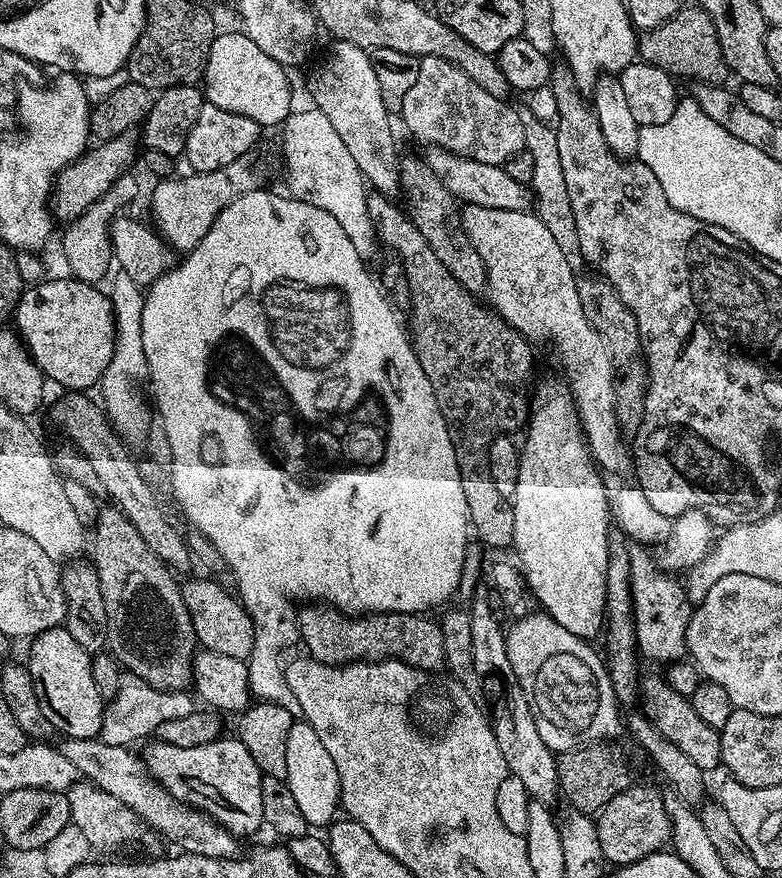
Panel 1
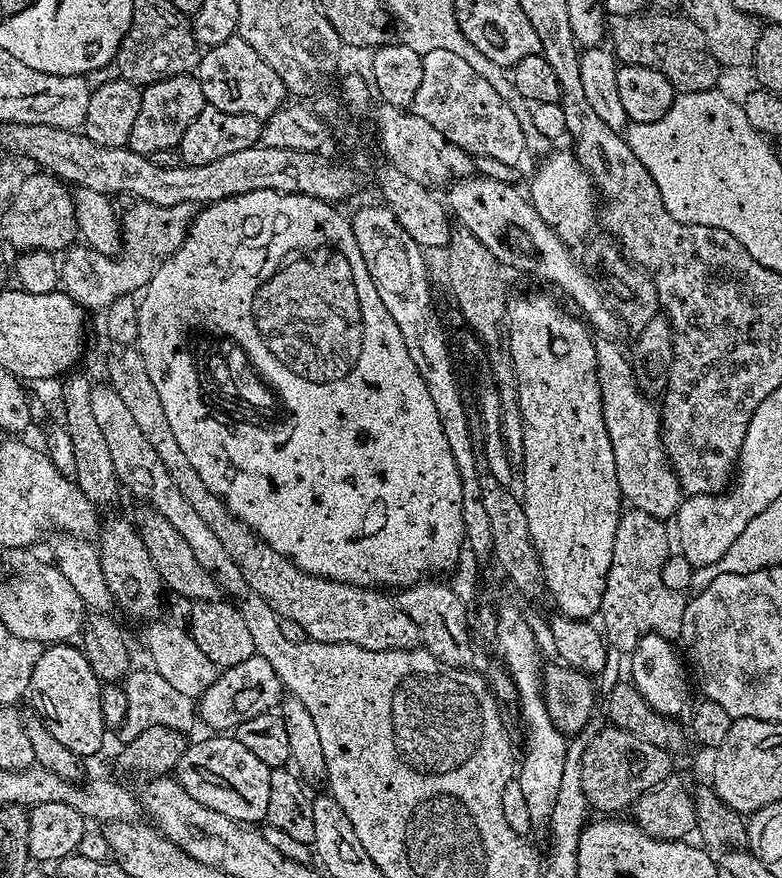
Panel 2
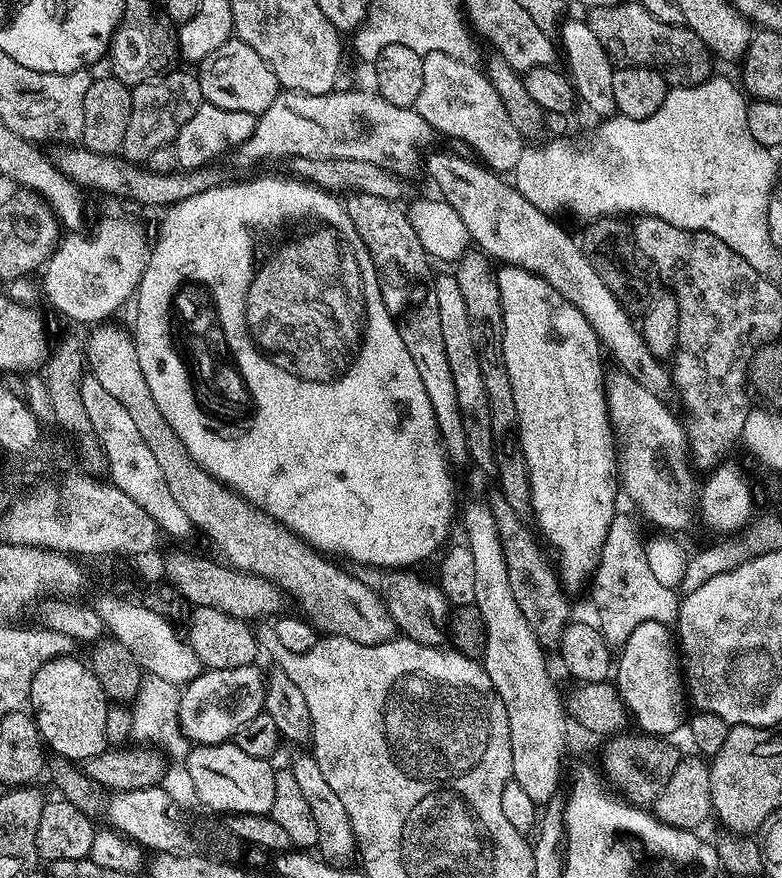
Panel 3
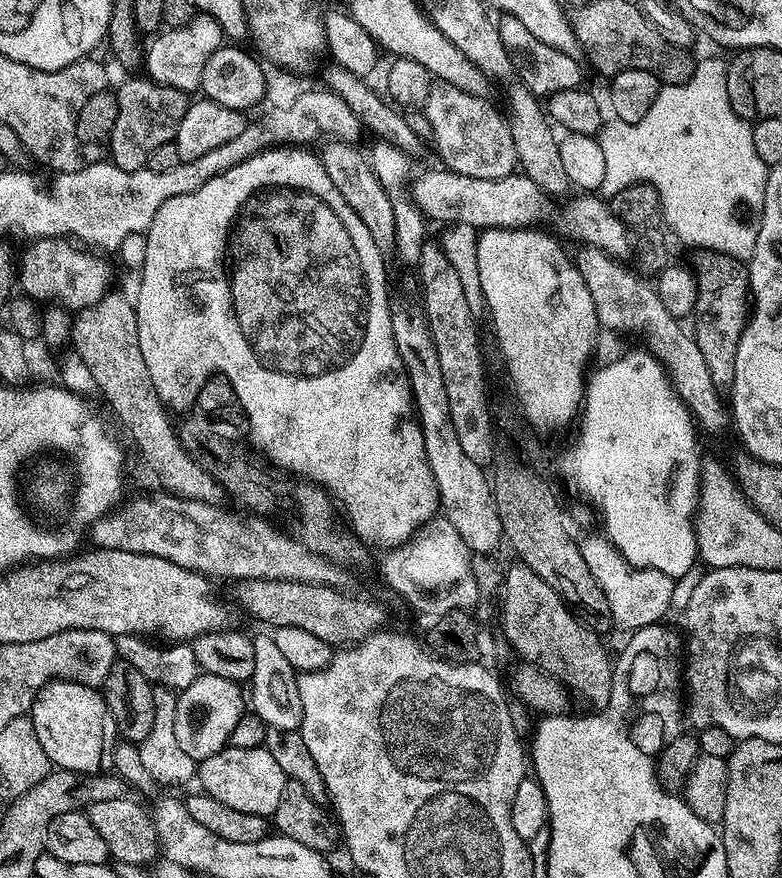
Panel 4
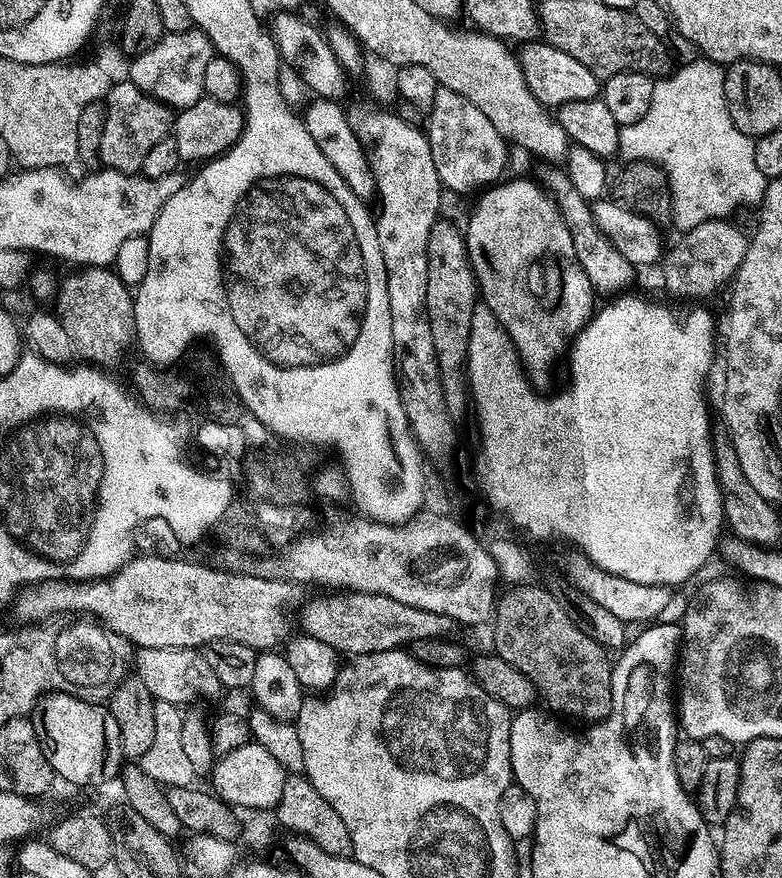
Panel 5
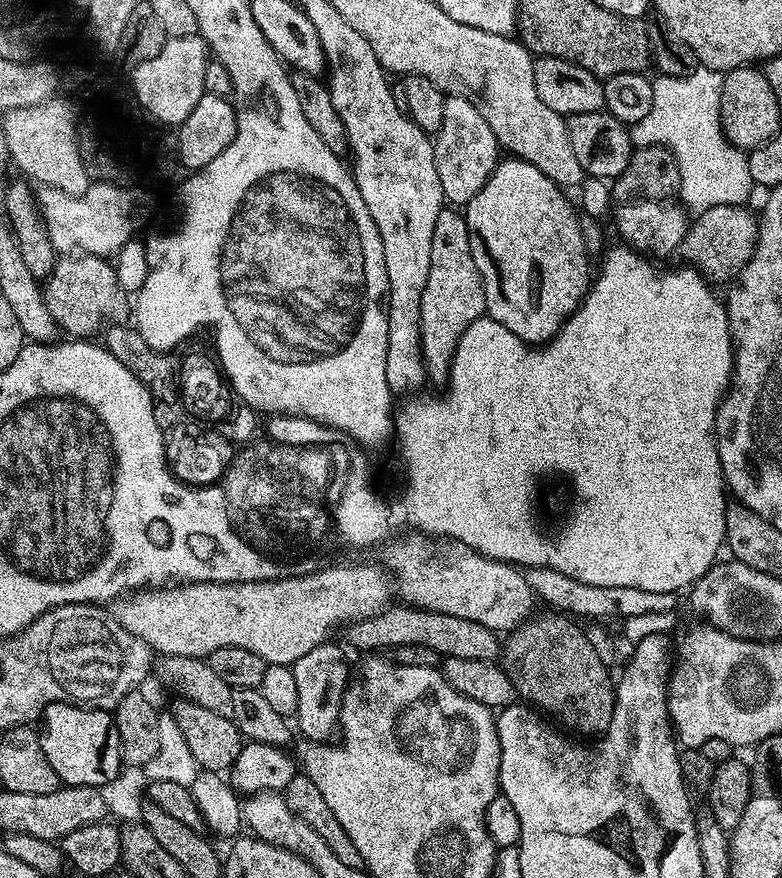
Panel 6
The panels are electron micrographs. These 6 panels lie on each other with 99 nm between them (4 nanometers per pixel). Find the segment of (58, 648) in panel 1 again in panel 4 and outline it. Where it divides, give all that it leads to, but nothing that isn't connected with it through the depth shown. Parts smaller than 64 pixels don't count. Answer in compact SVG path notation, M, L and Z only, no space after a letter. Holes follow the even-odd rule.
M52 680L44 685L32 703L30 719L34 722L34 730L38 734L38 742L42 742L42 750L46 750L46 758L57 769L65 772L83 772L96 774L100 768L109 763L112 751L118 739L116 717L108 710L103 691L79 684L73 680Z

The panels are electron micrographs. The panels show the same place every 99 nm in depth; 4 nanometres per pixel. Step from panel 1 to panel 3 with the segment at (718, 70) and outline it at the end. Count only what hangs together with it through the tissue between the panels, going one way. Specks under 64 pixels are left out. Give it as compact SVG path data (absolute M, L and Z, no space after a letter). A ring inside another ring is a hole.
M618 2L614 6L594 8L587 13L586 19L613 65L622 68L649 68L662 74L664 81L672 88L698 86L713 75L714 57L702 38L698 38L698 34L694 34L687 26L660 22L638 2Z

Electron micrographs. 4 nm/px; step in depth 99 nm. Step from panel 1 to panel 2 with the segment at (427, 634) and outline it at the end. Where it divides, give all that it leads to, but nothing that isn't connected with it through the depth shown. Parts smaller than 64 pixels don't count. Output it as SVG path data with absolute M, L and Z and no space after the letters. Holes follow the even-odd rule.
M124 346L119 351L108 364L107 383L129 408L130 415L134 422L138 422L146 442L150 442L150 446L158 450L158 458L162 458L162 466L170 470L174 486L178 486L190 506L198 510L202 522L206 522L206 526L210 526L210 530L218 534L222 546L226 546L226 554L230 554L230 558L238 562L242 578L250 582L254 591L275 610L281 620L298 622L307 639L323 644L353 644L370 650L421 647L418 628L387 591L359 588L304 572L293 560L278 554L278 550L274 550L265 540L259 539L252 529L235 519L224 507L223 500L209 490L202 478L198 478L182 446L178 446L178 438L174 438L174 430L170 430L170 422L166 422L166 410L162 410L158 390L154 390L154 382L150 382L150 374L146 374L139 347Z

